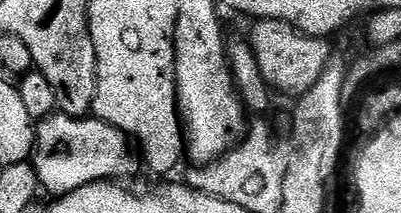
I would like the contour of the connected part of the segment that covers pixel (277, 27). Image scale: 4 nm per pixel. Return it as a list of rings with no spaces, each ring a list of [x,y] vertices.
[[[266,18],[255,23],[256,26],[250,35],[252,51],[258,60],[258,68],[262,68],[262,76],[265,82],[273,91],[285,90],[288,94],[303,96],[307,90],[314,88],[322,76],[322,72],[328,69],[330,59],[328,59],[328,46],[323,37],[313,36],[311,34],[301,34],[296,27],[291,26],[288,22],[279,22],[273,18]]]

